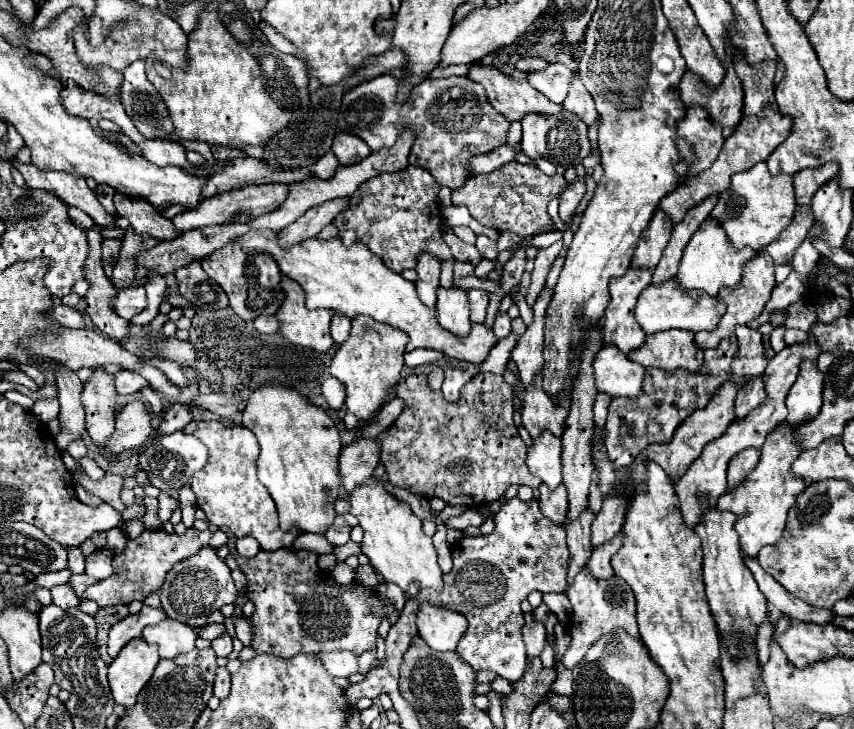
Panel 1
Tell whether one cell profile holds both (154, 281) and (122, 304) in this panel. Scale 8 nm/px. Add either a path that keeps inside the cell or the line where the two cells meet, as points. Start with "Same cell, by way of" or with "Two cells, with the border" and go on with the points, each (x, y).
Two cells, with the border (130, 321), (137, 314), (140, 314), (142, 311), (145, 311), (147, 309), (148, 298), (144, 285)

